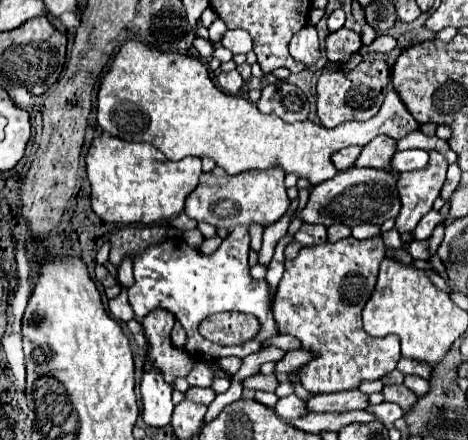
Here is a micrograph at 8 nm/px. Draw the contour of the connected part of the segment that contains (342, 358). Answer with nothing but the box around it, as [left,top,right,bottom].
[274,237,401,393]

